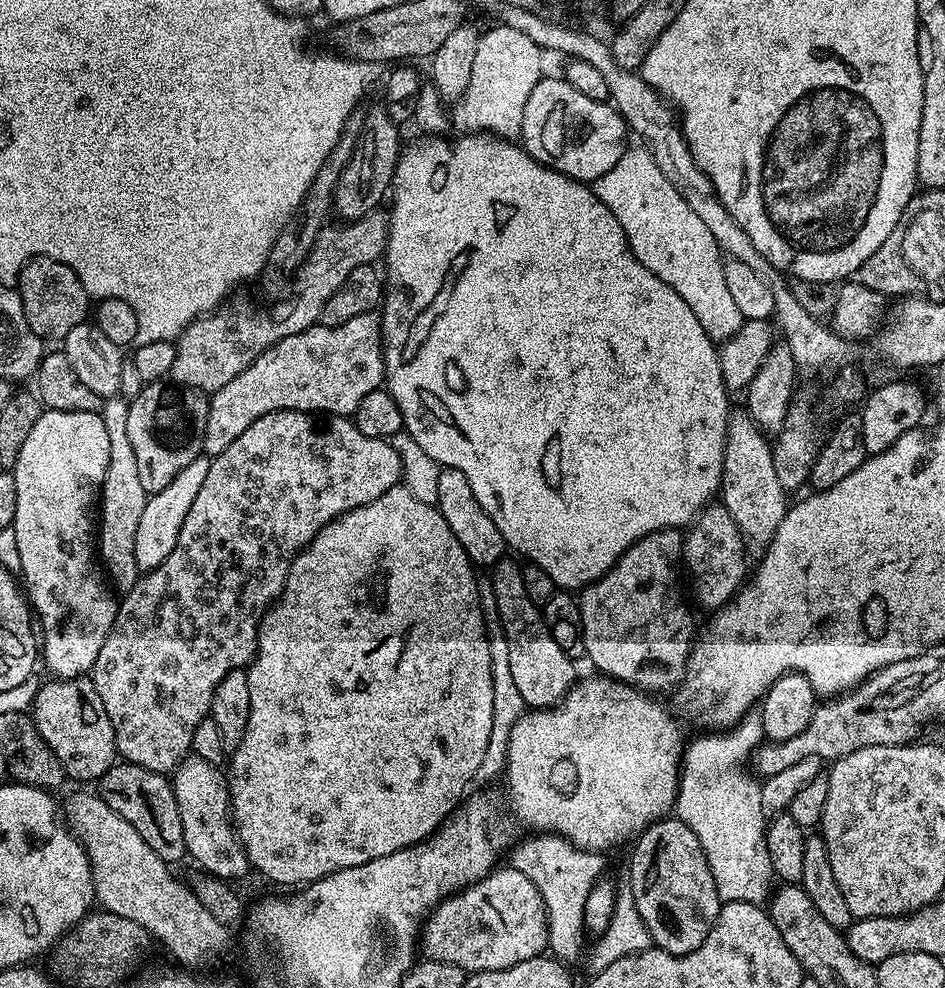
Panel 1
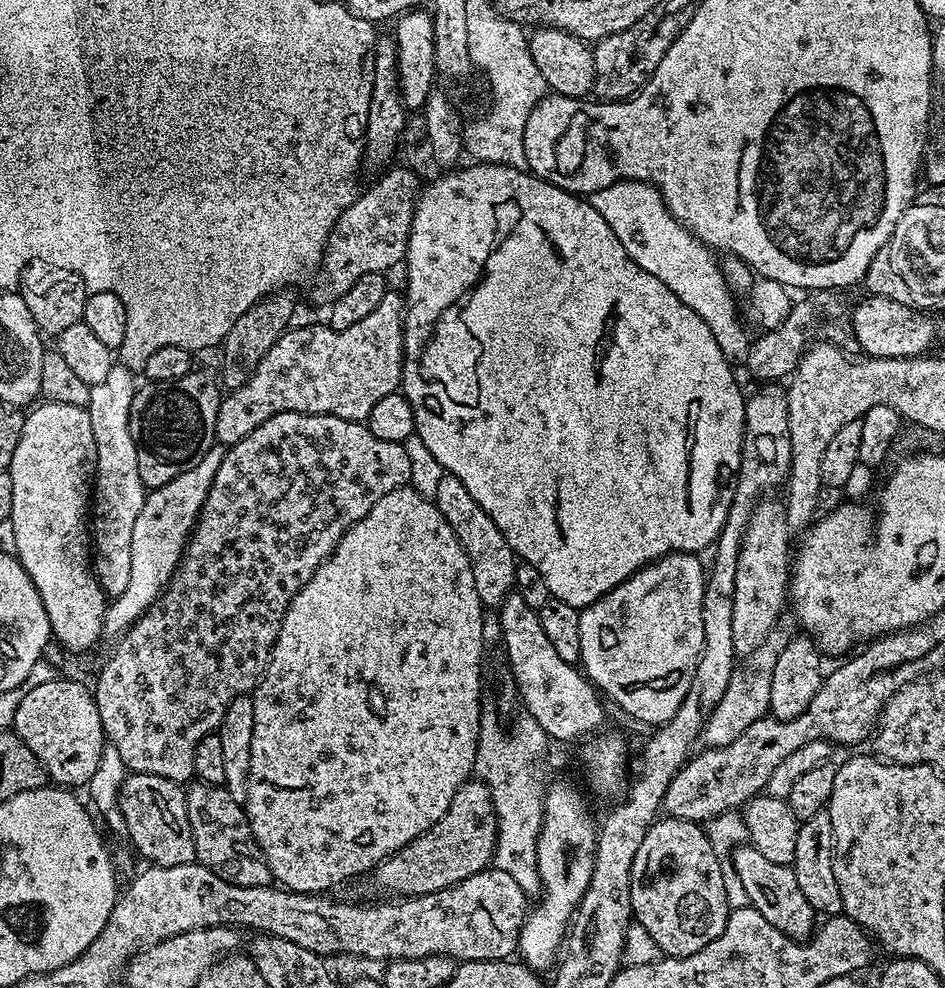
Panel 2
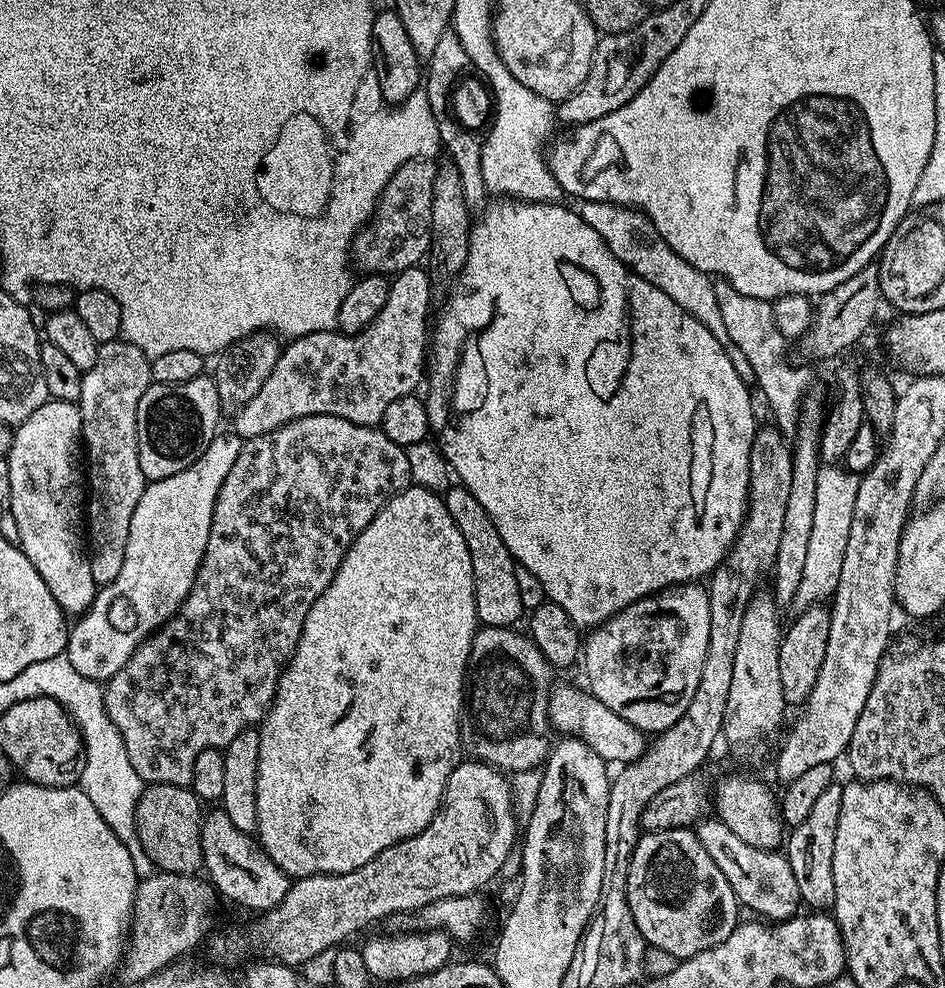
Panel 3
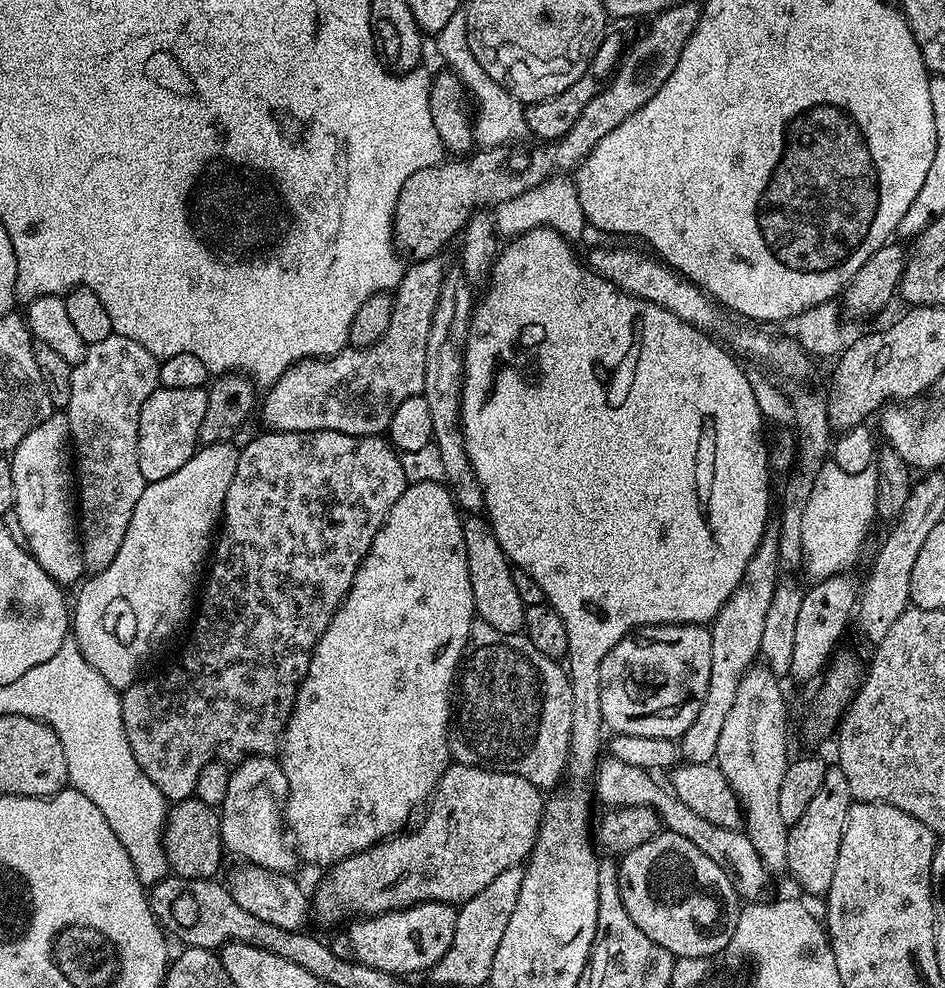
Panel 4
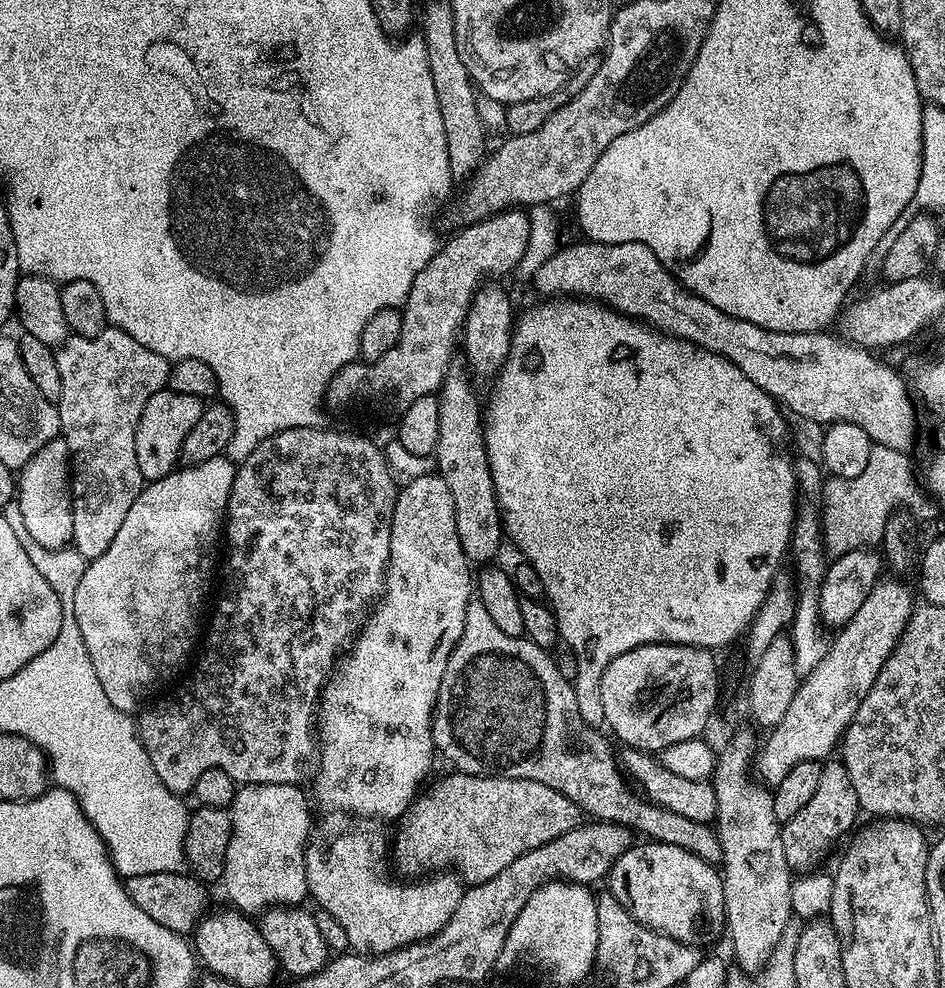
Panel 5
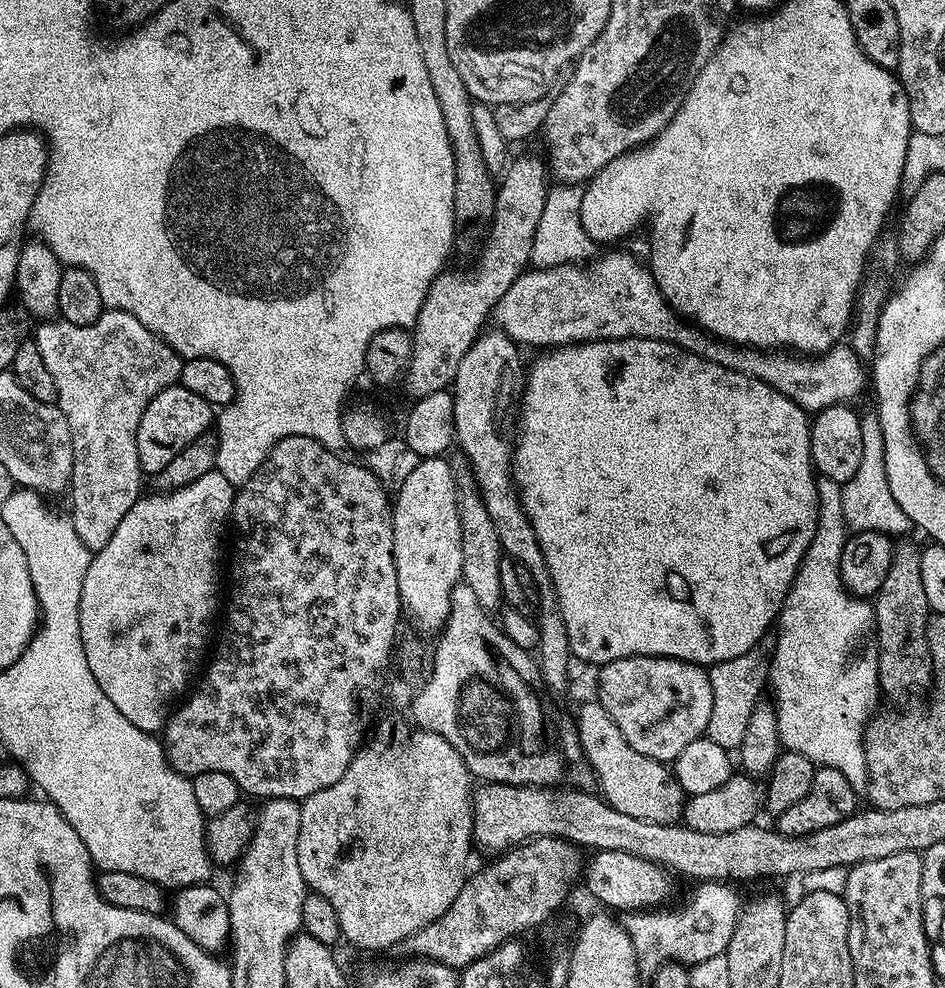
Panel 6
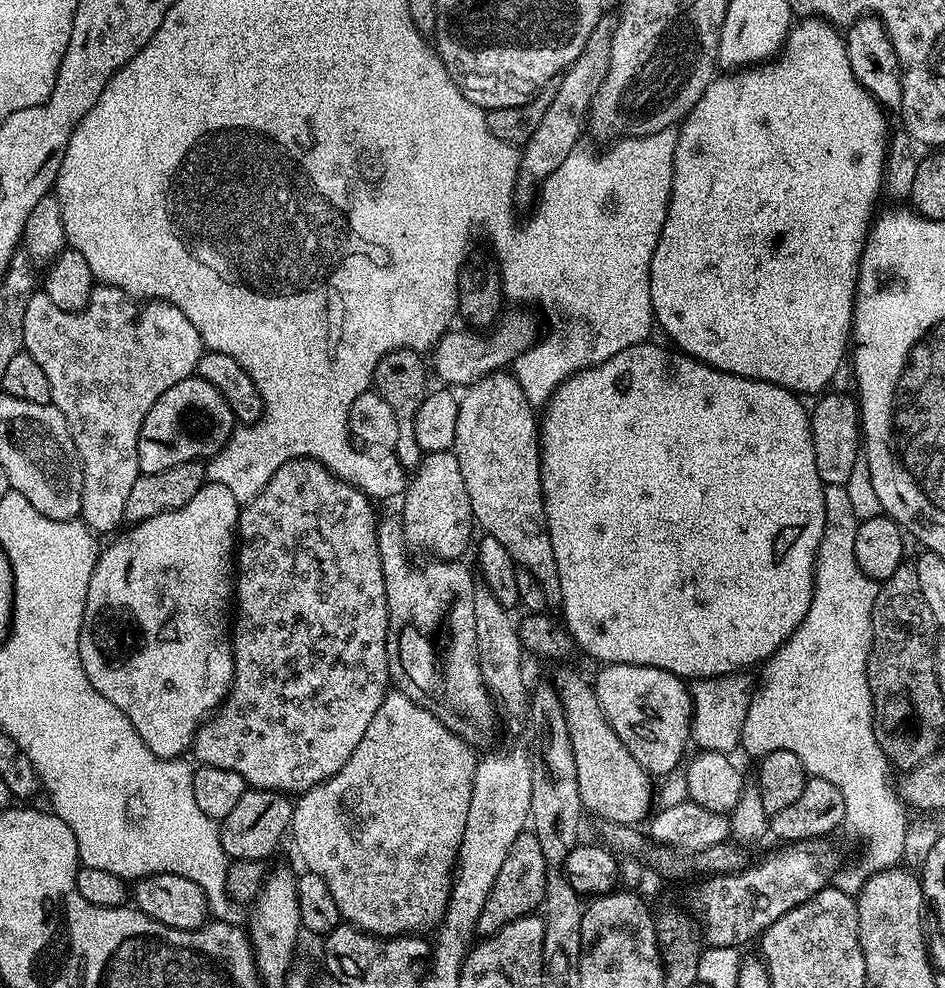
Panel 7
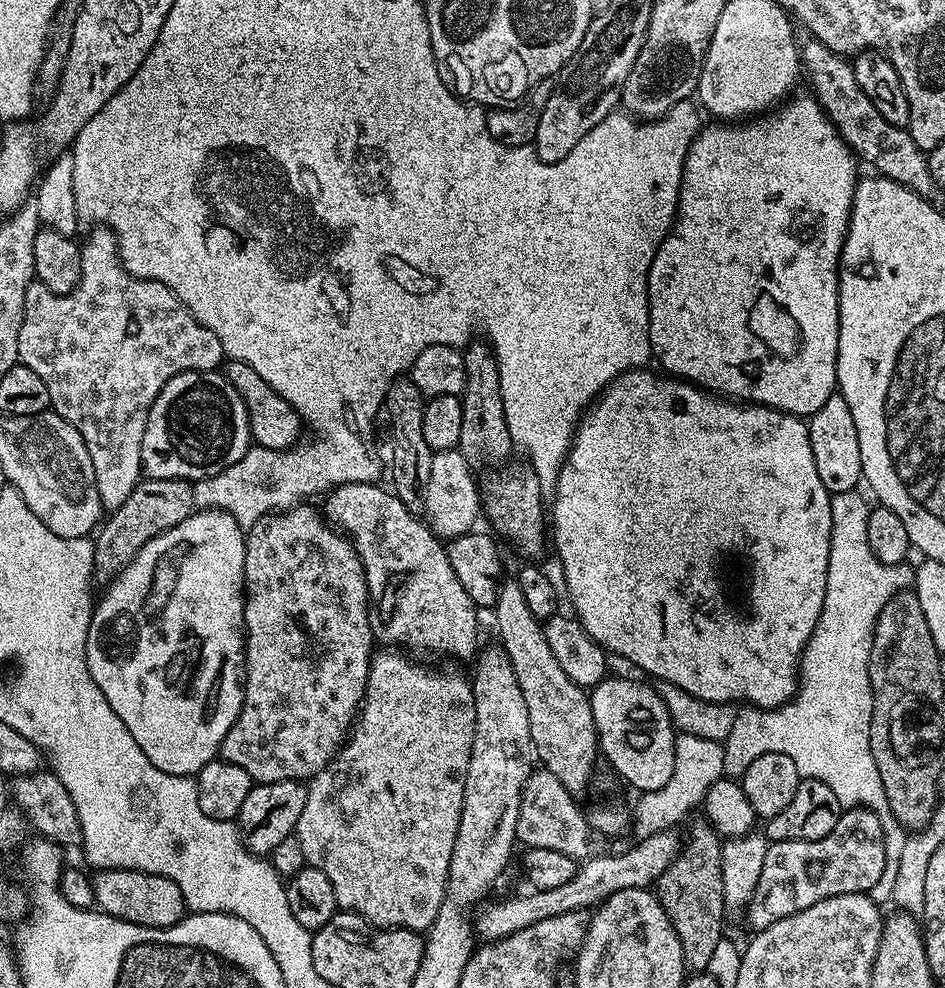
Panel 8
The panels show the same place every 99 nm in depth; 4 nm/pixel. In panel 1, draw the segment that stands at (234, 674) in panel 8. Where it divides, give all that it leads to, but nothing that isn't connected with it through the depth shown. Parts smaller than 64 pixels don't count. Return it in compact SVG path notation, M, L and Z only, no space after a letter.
M201 454L184 467L174 479L163 489L151 493L146 502L146 510L142 510L142 518L138 522L138 535L134 537L134 558L141 570L157 568L174 550L174 542L182 530L182 522L186 522L186 514L190 514L190 505L202 487L206 478L206 470L210 470L209 457Z

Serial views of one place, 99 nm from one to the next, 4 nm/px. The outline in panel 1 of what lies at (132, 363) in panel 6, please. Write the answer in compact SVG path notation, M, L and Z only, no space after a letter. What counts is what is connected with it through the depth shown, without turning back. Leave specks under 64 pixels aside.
M123 395L109 396L103 401L100 417L106 424L106 434L110 438L110 464L106 466L106 478L100 487L98 497L98 531L94 536L94 547L99 563L117 593L130 591L140 579L142 570L134 558L134 537L138 535L138 522L150 493L142 490L138 475L138 461L134 458L134 446L126 434L126 414L128 400Z

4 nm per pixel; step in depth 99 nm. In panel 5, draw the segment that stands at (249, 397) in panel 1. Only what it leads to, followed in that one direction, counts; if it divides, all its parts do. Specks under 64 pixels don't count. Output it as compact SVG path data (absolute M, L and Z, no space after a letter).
M519 207L499 212L497 216L488 216L479 220L477 224L469 224L459 230L461 232L457 236L450 237L445 244L443 241L437 247L428 265L420 271L418 278L414 278L414 286L410 286L408 299L402 305L402 334L396 345L386 350L382 358L371 362L353 362L338 370L336 376L328 383L326 404L329 409L348 408L356 399L360 399L362 403L369 404L372 408L381 408L386 415L396 418L414 402L418 402L418 398L439 393L453 363L452 351L455 348L457 351L458 337L461 335L468 308L475 298L477 289L489 278L500 278L496 276L504 276L507 272L508 275L515 273L530 238L528 212Z

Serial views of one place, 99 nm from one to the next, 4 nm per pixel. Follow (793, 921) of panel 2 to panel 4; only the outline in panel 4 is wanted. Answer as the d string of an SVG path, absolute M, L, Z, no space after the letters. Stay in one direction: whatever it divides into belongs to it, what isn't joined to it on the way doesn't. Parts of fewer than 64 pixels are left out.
M609 755L599 761L594 777L594 796L609 809L625 808L626 806L646 806L652 808L660 815L660 823L667 831L674 834L682 834L682 838L694 842L706 858L714 858L718 866L724 869L730 882L734 886L737 896L748 902L756 902L761 899L764 887L768 884L770 873L767 866L762 862L758 850L750 842L748 836L740 830L734 828L723 828L714 826L714 822L706 822L706 818L701 818L690 806L686 806L673 796L671 791L663 783L659 784L655 780L653 773L647 768L638 766L626 766L618 758Z

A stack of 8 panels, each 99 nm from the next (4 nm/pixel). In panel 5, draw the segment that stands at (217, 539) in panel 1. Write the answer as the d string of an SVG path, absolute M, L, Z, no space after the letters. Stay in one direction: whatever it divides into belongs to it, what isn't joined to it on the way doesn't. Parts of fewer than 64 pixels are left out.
M321 426L318 428L291 428L290 430L282 430L278 434L274 434L270 438L266 438L258 446L258 450L254 450L254 454L250 454L246 459L239 461L236 477L234 478L234 486L230 486L230 498L228 499L228 510L226 513L226 532L228 528L228 557L224 560L224 577L219 577L218 592L220 588L220 597L216 600L216 609L212 612L212 625L207 625L206 635L202 640L200 652L200 665L196 668L196 673L192 676L192 681L185 688L177 690L173 696L168 696L165 700L157 702L153 708L145 707L138 716L138 735L142 746L146 750L146 754L150 754L150 766L154 766L154 774L158 774L158 778L162 782L162 786L166 786L171 792L177 794L191 793L194 782L198 782L198 778L206 770L226 770L226 774L230 774L230 778L234 778L234 782L238 786L246 784L299 784L305 783L304 779L311 777L314 772L314 757L318 752L318 740L314 735L314 729L318 724L318 705L320 703L320 694L324 690L325 684L328 683L328 677L332 675L337 667L338 661L341 659L342 653L356 639L360 629L364 626L364 621L368 619L374 605L379 601L384 591L384 575L388 572L388 559L390 558L390 534L392 533L392 519L394 518L394 506L396 505L396 497L398 495L398 485L394 482L394 478L390 474L390 466L388 460L384 457L384 448L376 445L374 441L367 440L364 436L355 436L352 432L335 432L332 428Z

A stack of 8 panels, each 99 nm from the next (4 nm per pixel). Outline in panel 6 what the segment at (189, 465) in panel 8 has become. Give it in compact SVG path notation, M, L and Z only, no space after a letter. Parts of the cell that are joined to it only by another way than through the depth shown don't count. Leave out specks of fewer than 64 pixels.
M179 382L171 388L162 390L146 406L146 414L142 414L142 422L138 422L138 462L141 473L155 474L162 470L190 442L205 435L213 427L214 408L206 402L206 398L198 398L191 390L186 390Z

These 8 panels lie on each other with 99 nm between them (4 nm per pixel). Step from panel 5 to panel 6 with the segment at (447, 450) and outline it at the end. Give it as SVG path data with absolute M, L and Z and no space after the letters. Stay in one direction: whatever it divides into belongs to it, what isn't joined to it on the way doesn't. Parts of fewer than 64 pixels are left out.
M467 466L457 467L456 486L460 493L460 521L462 522L462 583L474 590L474 598L478 598L478 606L489 613L495 613L501 607L502 574L500 561L505 559L503 548L500 546L498 529L490 519L486 506L476 489L476 480L472 477L472 469Z

